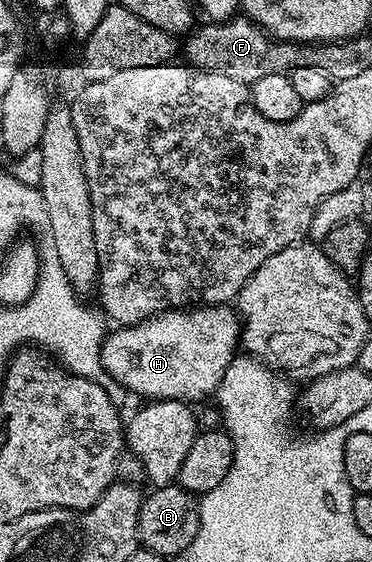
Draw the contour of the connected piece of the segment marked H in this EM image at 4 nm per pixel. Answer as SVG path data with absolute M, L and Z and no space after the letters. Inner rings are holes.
M229 305L199 306L163 310L153 318L146 318L134 326L118 326L102 339L100 361L103 371L110 374L126 390L139 394L142 400L177 398L194 400L205 394L213 395L228 372L228 364L240 350L240 318Z

